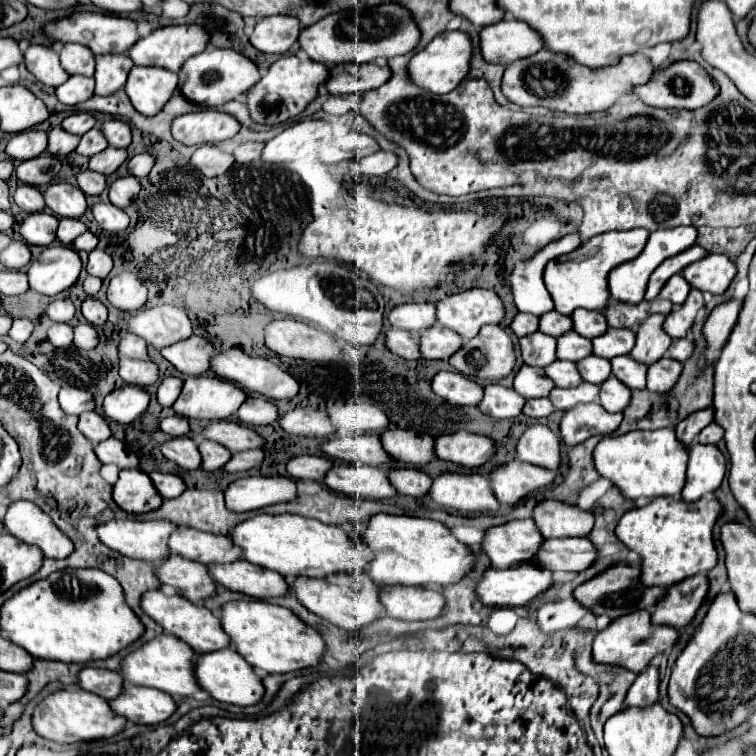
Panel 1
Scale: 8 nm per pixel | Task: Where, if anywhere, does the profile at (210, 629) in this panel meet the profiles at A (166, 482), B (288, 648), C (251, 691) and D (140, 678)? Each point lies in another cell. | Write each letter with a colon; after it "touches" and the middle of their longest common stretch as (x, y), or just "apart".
A: apart
B: touches (224, 631)
C: touches (213, 650)
D: touches (182, 640)

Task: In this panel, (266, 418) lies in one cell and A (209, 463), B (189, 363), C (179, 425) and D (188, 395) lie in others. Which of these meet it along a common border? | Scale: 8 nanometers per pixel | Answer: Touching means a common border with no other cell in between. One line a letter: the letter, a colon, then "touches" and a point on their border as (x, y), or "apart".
A: apart
B: apart
C: apart
D: touches (241, 404)

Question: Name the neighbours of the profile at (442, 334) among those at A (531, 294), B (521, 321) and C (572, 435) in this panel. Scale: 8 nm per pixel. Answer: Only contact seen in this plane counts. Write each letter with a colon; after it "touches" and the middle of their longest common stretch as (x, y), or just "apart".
A: apart
B: apart
C: apart

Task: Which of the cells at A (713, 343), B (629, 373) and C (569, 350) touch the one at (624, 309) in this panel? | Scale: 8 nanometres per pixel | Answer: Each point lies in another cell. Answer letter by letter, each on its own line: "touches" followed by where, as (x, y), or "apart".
A: apart
B: apart
C: apart

